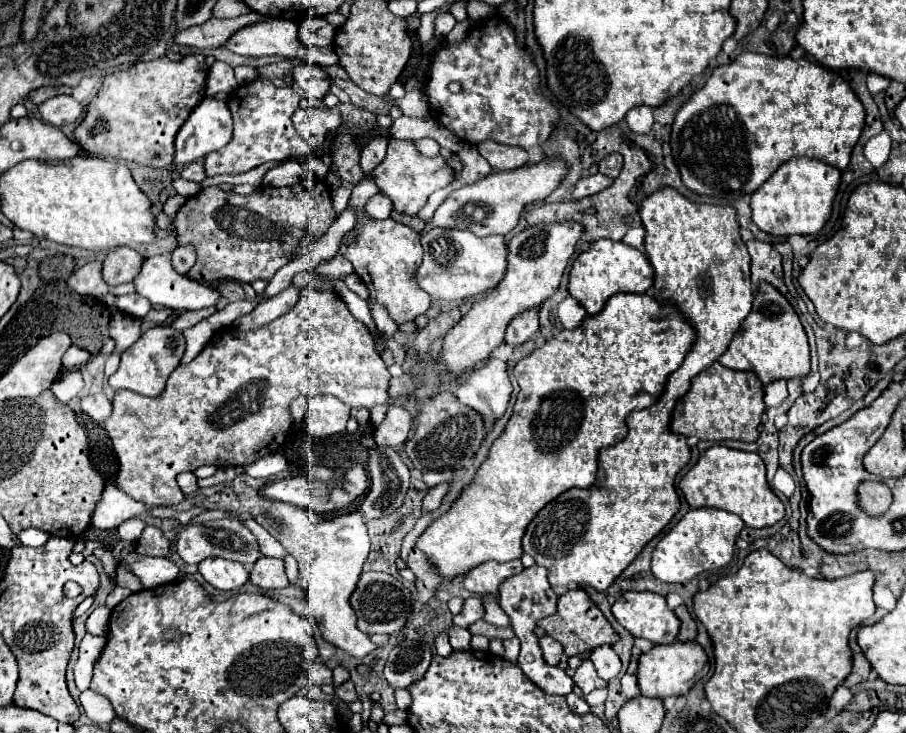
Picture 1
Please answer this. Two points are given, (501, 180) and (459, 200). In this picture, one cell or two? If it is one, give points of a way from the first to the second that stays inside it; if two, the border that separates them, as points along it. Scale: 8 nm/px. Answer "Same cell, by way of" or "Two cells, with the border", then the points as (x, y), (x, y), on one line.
Same cell, by way of (482, 191)

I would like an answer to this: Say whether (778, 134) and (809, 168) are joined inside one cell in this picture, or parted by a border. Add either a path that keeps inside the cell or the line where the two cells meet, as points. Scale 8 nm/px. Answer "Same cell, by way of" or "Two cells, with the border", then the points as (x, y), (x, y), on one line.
Two cells, with the border (749, 198), (756, 189), (759, 189), (772, 177), (780, 168), (780, 165), (793, 158), (807, 157), (817, 159), (822, 163), (837, 167), (842, 172)

